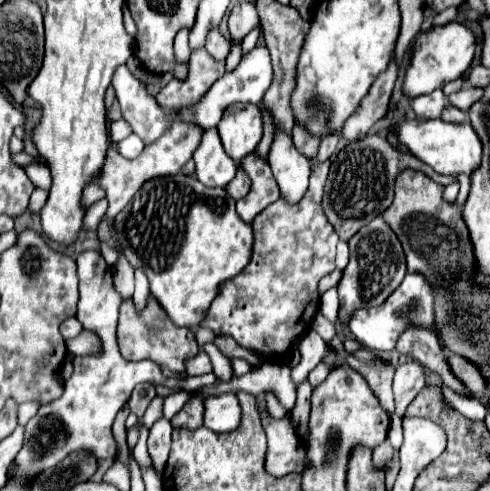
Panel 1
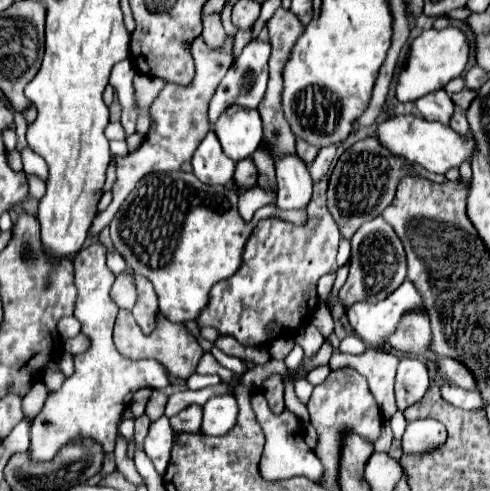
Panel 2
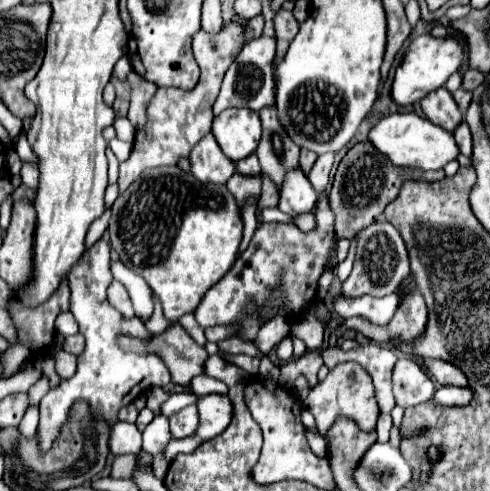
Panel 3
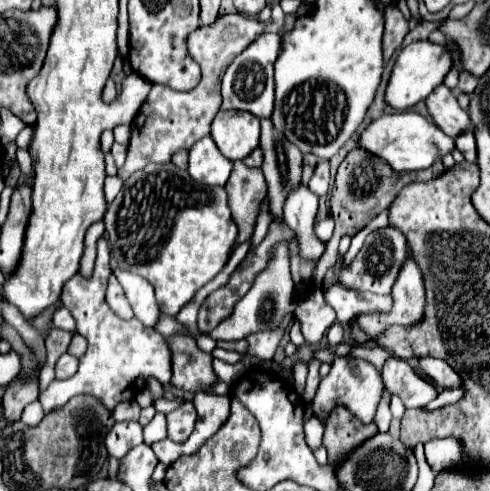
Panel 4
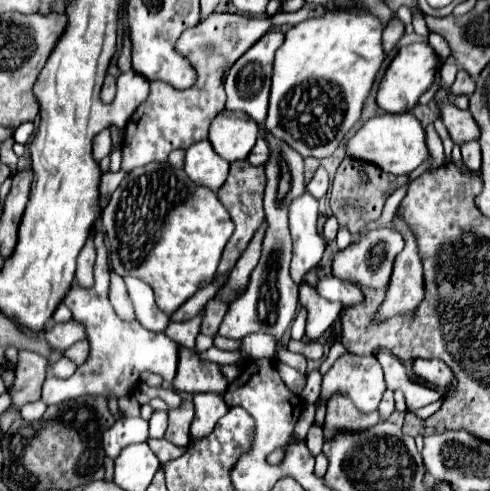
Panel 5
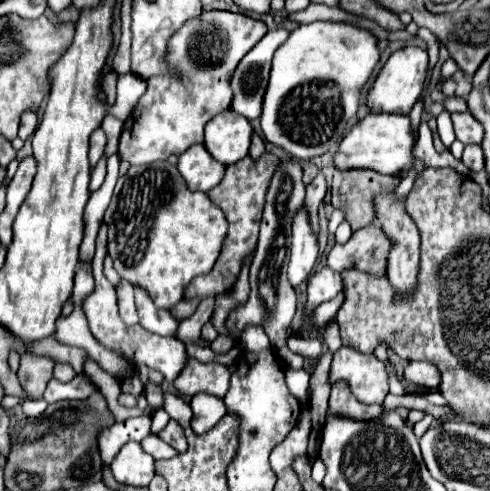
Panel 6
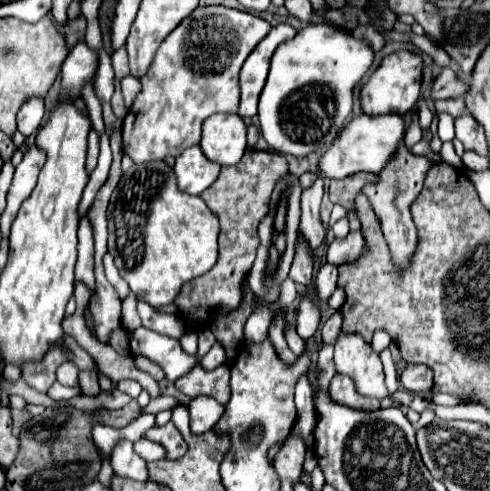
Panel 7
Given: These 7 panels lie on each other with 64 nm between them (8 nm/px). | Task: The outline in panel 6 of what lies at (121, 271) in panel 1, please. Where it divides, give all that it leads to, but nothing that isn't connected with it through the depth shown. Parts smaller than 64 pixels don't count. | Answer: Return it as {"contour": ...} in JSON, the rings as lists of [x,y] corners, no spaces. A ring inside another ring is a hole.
{"contour":[[[126,280],[120,282],[116,288],[118,292],[118,306],[120,306],[120,318],[126,324],[138,324],[138,314],[136,314],[136,304],[134,304],[134,288]]]}

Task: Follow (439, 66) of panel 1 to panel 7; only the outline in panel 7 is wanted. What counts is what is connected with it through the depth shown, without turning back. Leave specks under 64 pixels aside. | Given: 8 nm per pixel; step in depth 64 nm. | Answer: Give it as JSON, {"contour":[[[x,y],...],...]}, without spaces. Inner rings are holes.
{"contour":[[[398,50],[388,54],[382,64],[370,74],[368,82],[360,88],[360,106],[364,114],[382,116],[382,114],[406,114],[420,96],[422,84],[422,58],[410,50]]]}

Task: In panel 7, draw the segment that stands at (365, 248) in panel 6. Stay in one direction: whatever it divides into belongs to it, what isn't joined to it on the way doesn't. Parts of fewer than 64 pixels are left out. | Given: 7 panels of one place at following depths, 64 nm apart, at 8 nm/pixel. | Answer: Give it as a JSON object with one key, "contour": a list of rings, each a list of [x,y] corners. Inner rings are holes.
{"contour":[[[350,232],[346,238],[334,238],[328,246],[326,258],[330,264],[350,264],[356,262],[362,254],[364,248],[364,238],[360,232]]]}

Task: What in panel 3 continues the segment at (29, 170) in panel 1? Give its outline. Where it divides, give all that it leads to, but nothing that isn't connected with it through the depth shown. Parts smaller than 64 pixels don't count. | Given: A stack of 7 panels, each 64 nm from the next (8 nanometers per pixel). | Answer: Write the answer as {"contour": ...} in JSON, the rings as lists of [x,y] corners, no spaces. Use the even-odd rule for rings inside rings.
{"contour":[[[22,132],[20,134],[20,138],[16,140],[16,152],[18,152],[18,156],[22,158],[22,160],[28,160],[28,162],[34,162],[34,164],[38,164],[38,160],[36,160],[36,156],[32,154],[32,148],[30,148],[30,144],[28,144],[28,140],[26,140],[26,132]]]}

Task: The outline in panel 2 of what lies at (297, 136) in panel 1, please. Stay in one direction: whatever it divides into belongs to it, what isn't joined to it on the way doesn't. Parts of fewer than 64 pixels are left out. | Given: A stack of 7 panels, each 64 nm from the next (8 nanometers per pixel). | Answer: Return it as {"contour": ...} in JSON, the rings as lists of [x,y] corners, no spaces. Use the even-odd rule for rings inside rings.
{"contour":[[[298,138],[298,142],[296,142],[296,154],[298,154],[302,160],[306,160],[306,164],[310,166],[312,160],[316,158],[316,154],[318,154],[318,148],[316,148],[316,146],[310,146],[308,142],[304,142],[304,140]]]}

